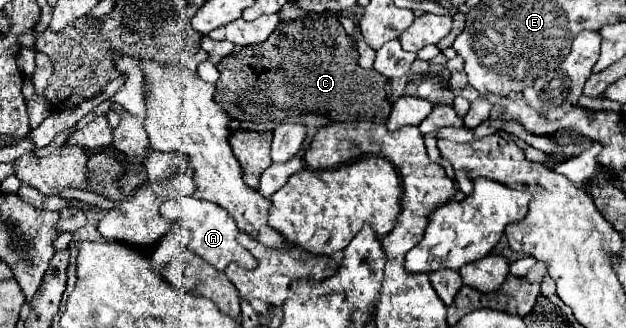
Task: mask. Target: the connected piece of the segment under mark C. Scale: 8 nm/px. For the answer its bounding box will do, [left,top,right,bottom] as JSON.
[214,16,392,124]

